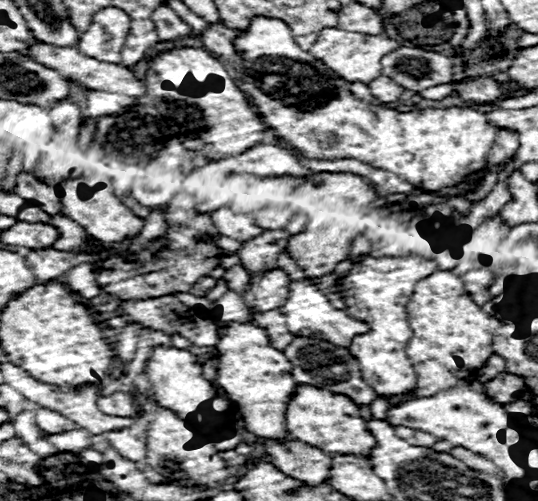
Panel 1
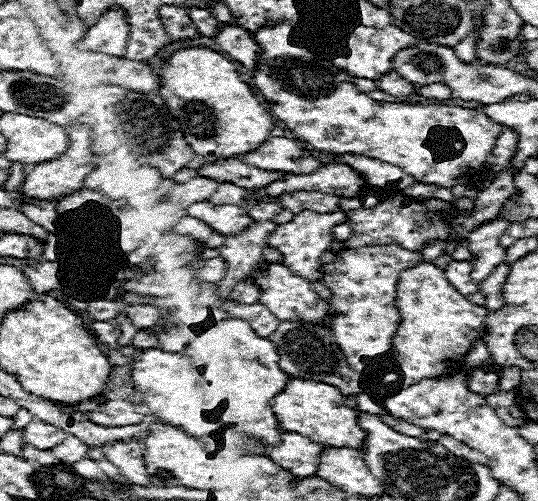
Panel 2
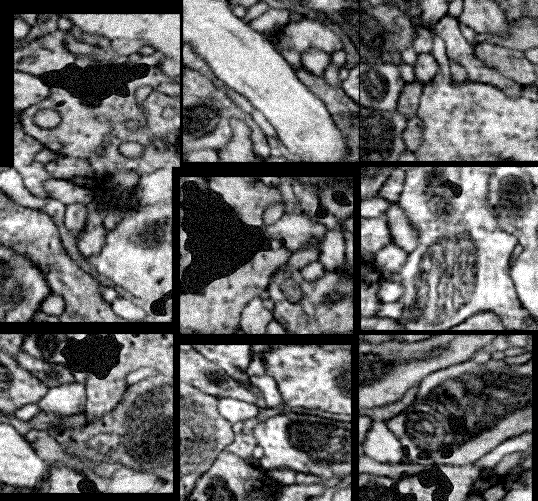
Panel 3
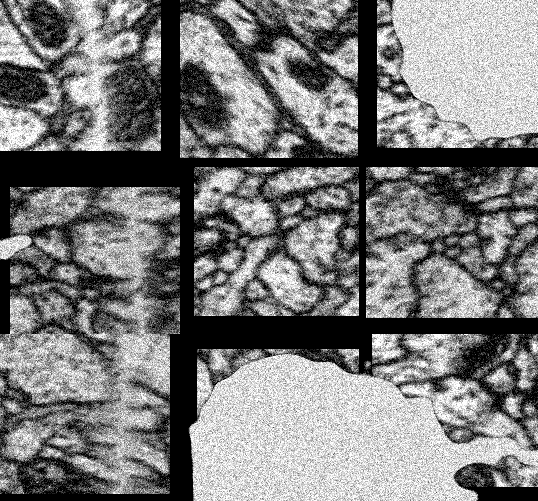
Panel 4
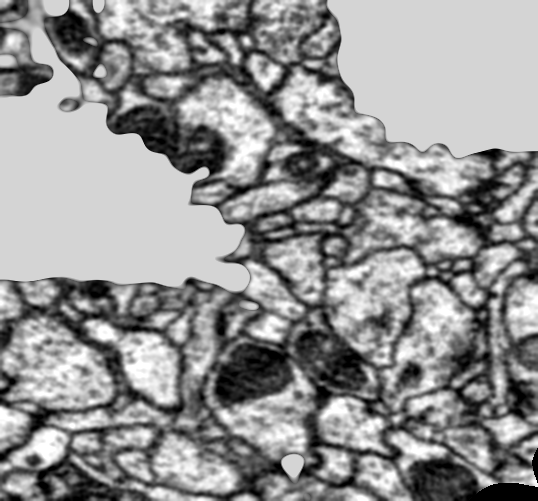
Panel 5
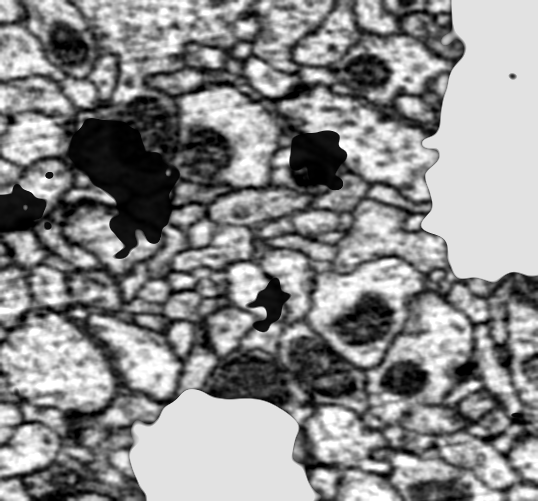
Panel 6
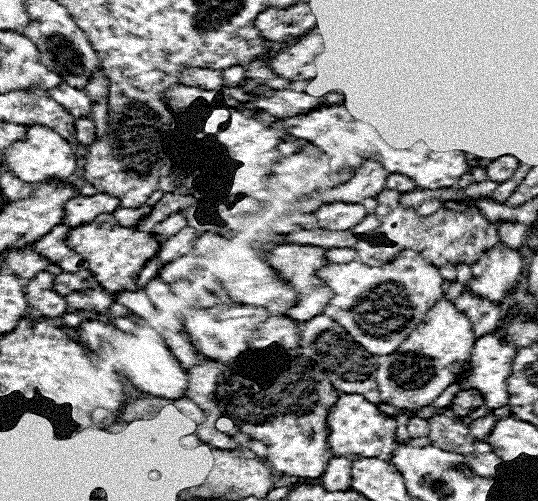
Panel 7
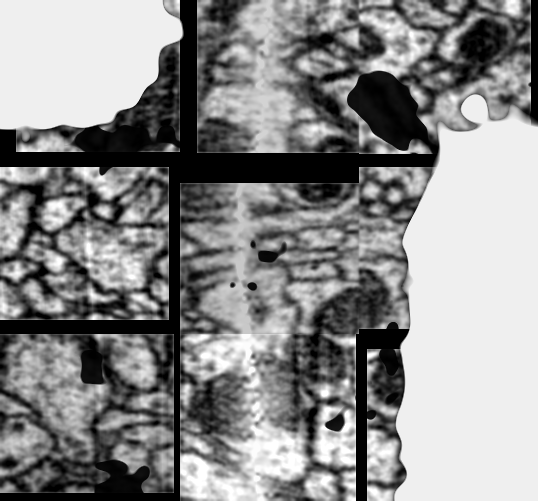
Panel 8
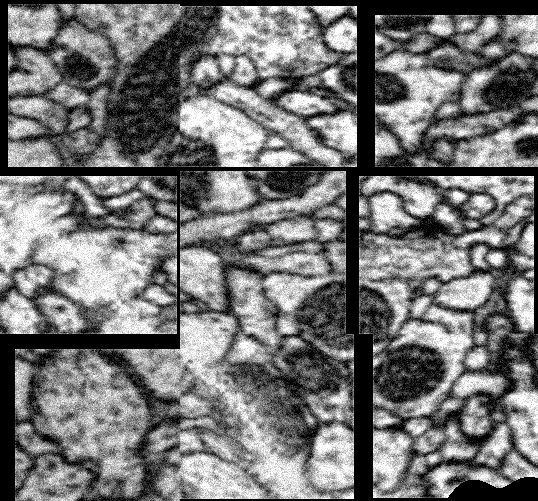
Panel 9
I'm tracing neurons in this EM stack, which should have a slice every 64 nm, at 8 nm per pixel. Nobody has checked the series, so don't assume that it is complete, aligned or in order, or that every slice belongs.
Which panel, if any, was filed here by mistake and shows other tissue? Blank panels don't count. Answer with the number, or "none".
3

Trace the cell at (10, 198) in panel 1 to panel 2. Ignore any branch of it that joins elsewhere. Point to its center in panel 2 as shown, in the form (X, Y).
(10, 220)

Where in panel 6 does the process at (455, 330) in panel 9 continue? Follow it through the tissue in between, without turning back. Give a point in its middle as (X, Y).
(477, 309)

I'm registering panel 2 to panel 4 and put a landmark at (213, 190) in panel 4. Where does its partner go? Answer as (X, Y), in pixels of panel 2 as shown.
(174, 203)

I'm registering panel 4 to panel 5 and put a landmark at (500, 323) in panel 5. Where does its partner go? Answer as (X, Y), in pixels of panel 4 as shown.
(519, 306)

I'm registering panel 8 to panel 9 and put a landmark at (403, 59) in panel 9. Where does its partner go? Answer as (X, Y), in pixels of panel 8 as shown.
(379, 14)

